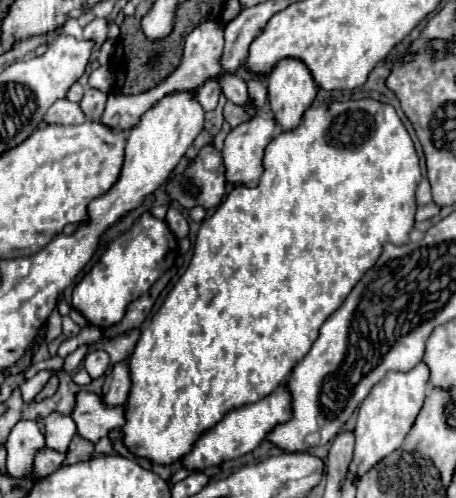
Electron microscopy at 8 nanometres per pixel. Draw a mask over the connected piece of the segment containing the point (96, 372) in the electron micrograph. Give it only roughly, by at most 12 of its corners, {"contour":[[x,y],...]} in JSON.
{"contour":[[93,350],[83,366],[91,378],[101,378],[109,370],[109,354]]}

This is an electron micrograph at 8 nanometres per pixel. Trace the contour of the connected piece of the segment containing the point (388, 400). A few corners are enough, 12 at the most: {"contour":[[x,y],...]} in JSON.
{"contour":[[429,370],[389,372],[359,406],[349,472],[361,478],[401,446]]}

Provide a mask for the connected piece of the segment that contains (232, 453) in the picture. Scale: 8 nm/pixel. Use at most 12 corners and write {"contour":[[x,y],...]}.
{"contour":[[281,384],[263,400],[231,410],[183,458],[203,470],[257,448],[289,418]]}

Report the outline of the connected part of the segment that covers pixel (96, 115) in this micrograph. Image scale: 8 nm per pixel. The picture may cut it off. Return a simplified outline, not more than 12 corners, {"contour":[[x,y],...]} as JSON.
{"contour":[[85,90],[79,106],[87,120],[101,118],[107,94]]}

